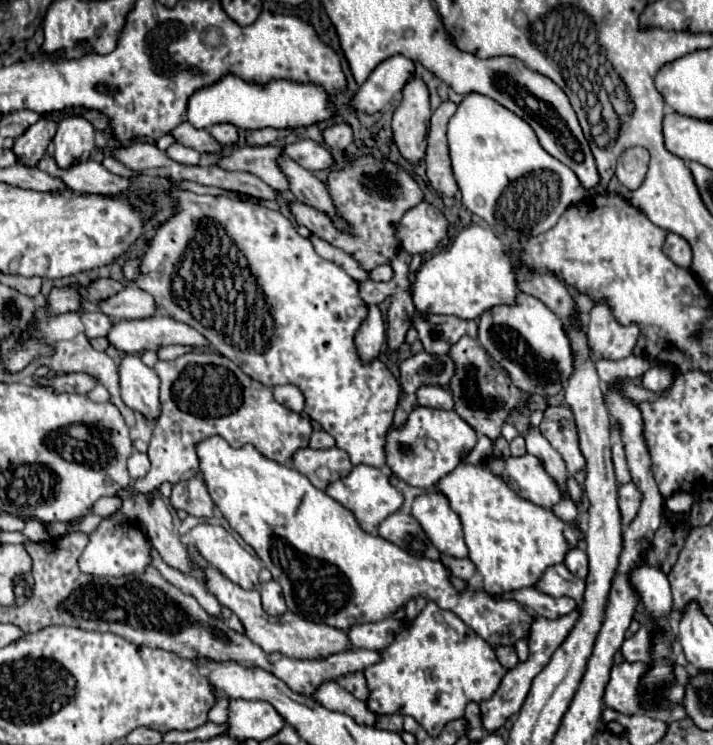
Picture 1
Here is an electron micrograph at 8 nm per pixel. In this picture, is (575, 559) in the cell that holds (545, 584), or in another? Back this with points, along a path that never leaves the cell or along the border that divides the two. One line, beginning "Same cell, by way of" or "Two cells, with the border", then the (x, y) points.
Two cells, with the border (564, 563), (564, 566), (574, 576), (585, 579)

